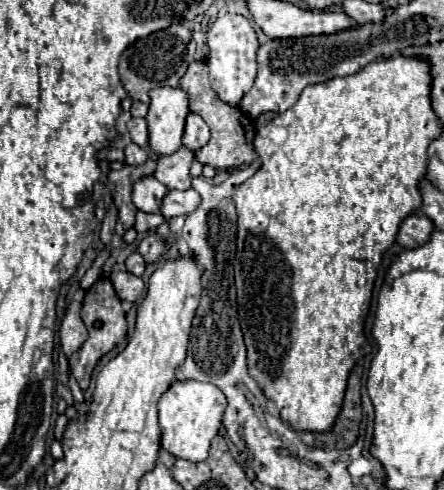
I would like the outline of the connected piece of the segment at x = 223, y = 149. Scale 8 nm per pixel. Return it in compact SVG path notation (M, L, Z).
M195 61L189 65L187 73L181 77L181 89L189 97L189 109L197 115L203 117L203 121L211 127L211 139L209 143L197 153L197 161L203 165L211 165L215 169L229 169L229 167L241 167L249 165L257 159L257 151L253 147L255 139L255 123L241 113L241 109L231 107L223 103L215 91L209 85L209 75L207 75L207 65L203 61Z

